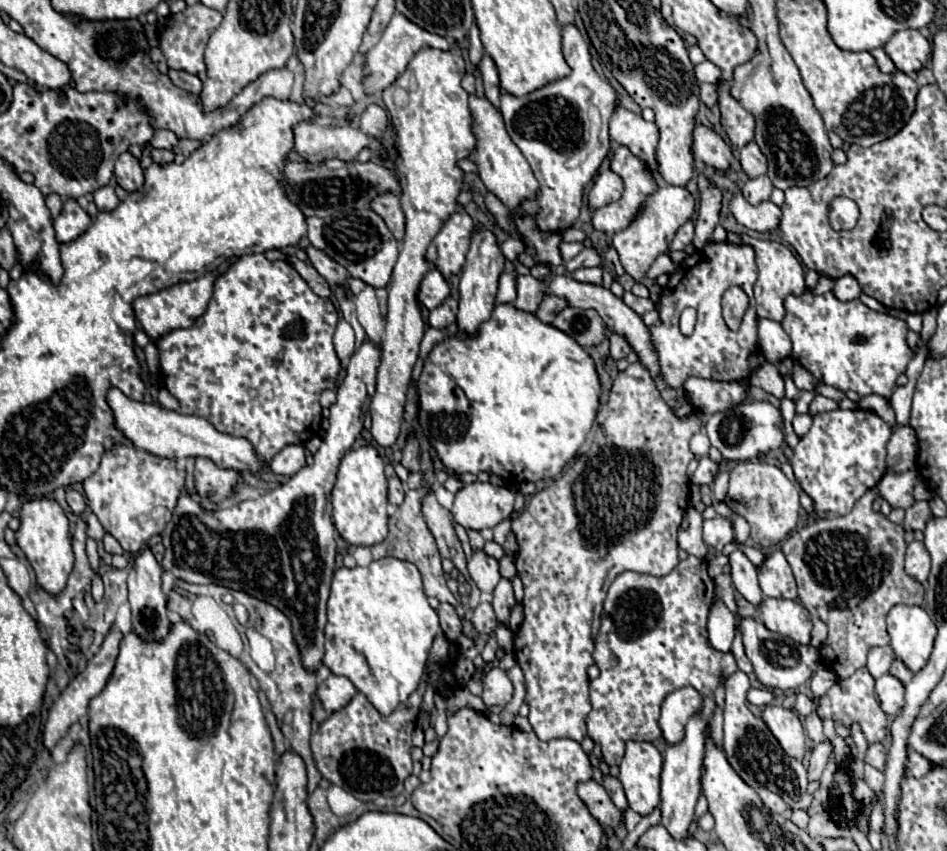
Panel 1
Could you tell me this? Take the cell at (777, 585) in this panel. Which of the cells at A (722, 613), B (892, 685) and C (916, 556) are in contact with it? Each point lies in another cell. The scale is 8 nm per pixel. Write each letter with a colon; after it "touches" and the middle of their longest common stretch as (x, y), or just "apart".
A: apart
B: apart
C: apart

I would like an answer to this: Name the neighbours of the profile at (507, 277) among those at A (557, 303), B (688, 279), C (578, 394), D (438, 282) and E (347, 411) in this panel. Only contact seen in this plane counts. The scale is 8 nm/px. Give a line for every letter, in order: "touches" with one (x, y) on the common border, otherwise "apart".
A: apart
B: apart
C: touches (504, 302)
D: apart
E: apart

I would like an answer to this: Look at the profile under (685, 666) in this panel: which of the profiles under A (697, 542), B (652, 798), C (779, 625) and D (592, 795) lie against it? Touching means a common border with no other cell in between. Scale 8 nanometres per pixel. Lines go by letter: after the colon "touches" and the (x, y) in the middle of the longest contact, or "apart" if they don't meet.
A: touches (697, 556)
B: touches (628, 742)
C: apart
D: apart

